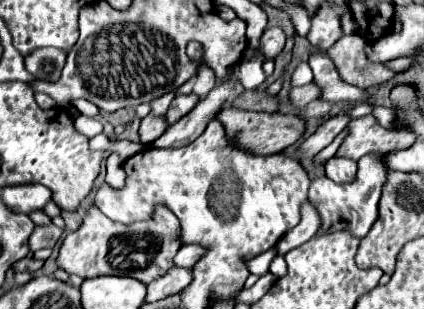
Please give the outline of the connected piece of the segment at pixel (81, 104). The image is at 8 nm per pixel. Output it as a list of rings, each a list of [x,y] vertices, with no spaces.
[[[79,98],[79,100],[71,100],[71,104],[83,114],[83,116],[89,116],[89,118],[93,118],[93,116],[97,116],[99,114],[99,108],[95,106],[95,104],[91,104],[89,100],[83,100],[83,98]]]

